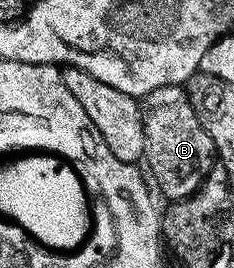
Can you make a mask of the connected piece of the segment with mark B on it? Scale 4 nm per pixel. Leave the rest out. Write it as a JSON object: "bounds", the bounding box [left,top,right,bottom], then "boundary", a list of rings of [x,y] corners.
{"bounds":[141,86,217,201],"boundary":[[[182,86],[153,89],[153,93],[142,96],[141,106],[143,109],[143,128],[145,129],[143,159],[145,163],[151,166],[152,176],[150,175],[150,178],[153,183],[153,178],[155,178],[160,193],[167,198],[167,201],[189,198],[203,183],[203,180],[207,178],[211,168],[216,166],[217,156],[213,145],[213,137],[209,137],[209,133],[201,125],[201,121],[191,104],[191,99]]]}

